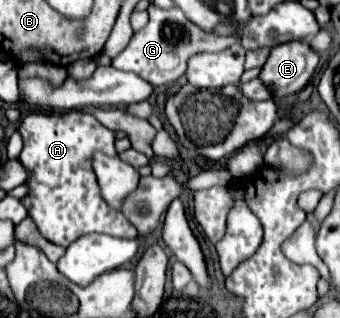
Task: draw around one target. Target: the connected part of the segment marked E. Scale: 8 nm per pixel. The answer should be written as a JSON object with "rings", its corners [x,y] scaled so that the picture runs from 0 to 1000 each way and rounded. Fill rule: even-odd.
{"rings":[[[903,126],[838,132],[809,145],[762,233],[785,277],[815,302],[844,302],[891,283],[938,201],[938,170]]]}

